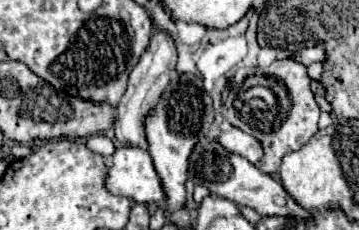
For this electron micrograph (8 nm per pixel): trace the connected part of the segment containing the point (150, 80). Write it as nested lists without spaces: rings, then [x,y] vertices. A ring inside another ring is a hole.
[[[155,28],[151,34],[151,42],[149,42],[147,50],[141,54],[137,66],[129,74],[127,92],[123,94],[121,102],[117,104],[117,120],[113,126],[117,140],[131,144],[131,146],[147,148],[147,140],[145,140],[145,132],[143,132],[143,118],[151,112],[153,104],[159,100],[159,96],[167,88],[167,84],[171,80],[171,70],[175,68],[175,64],[177,64],[175,40],[169,36],[169,32]]]

